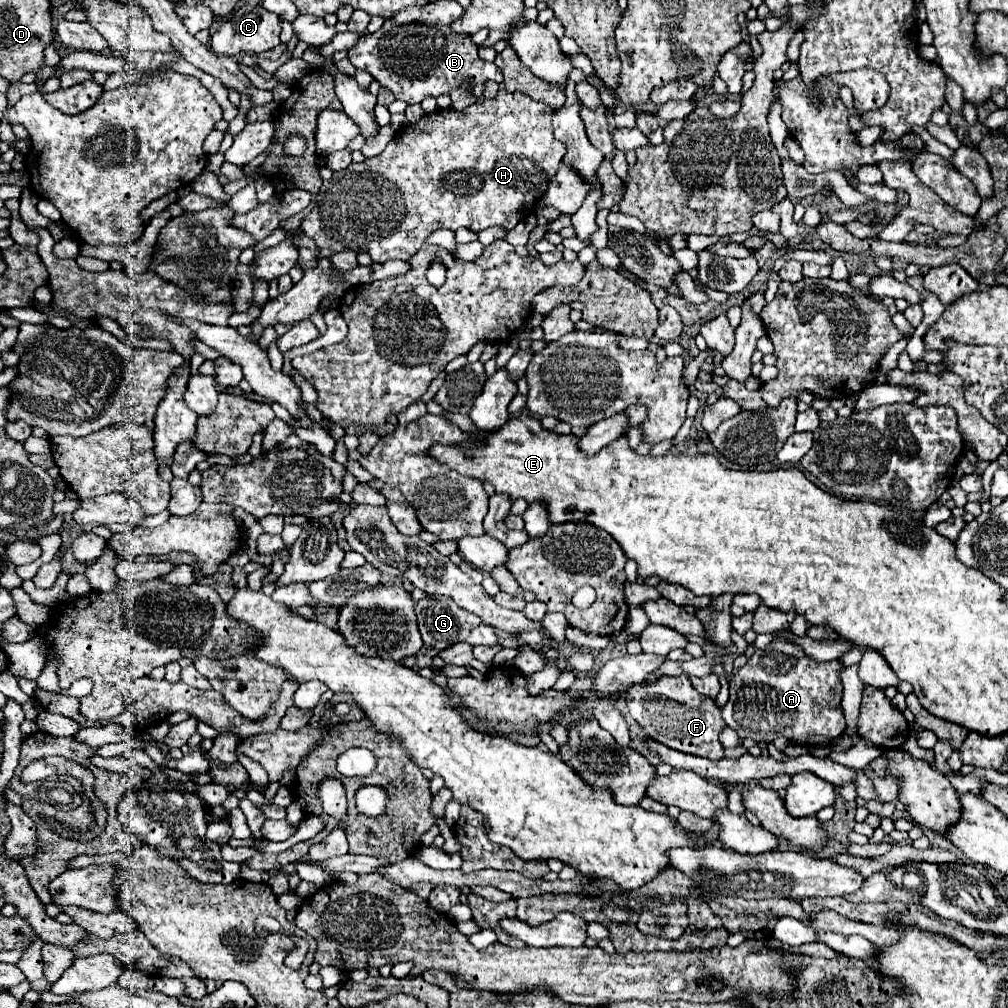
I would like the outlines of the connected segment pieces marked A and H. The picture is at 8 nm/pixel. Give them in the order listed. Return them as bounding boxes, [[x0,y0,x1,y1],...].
[[723,639,845,745],[301,89,565,263]]

